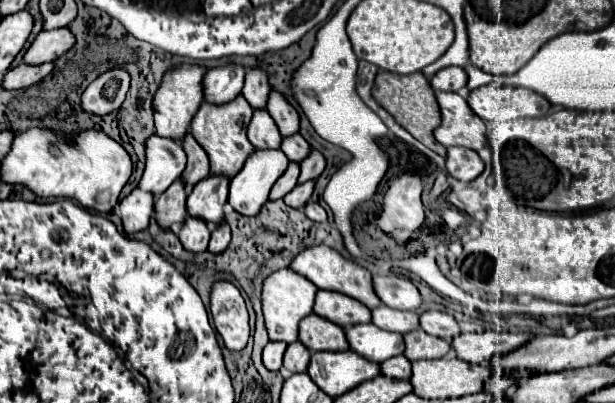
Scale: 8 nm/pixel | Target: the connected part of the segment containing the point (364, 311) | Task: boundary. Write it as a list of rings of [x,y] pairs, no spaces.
[[[328,290],[316,292],[314,314],[338,324],[340,328],[350,328],[354,324],[370,322],[370,310],[364,304],[360,304],[358,300],[346,294],[328,292]]]

